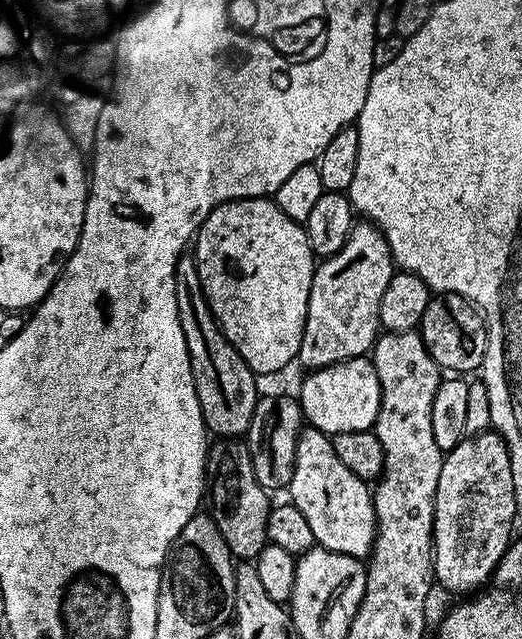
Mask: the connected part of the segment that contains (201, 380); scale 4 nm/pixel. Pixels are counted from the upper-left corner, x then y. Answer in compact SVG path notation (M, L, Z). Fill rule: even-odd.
M189 255L182 256L177 263L177 306L206 430L217 433L213 435L221 439L237 439L248 434L251 415L259 400L258 378L217 326L201 290L196 260Z

